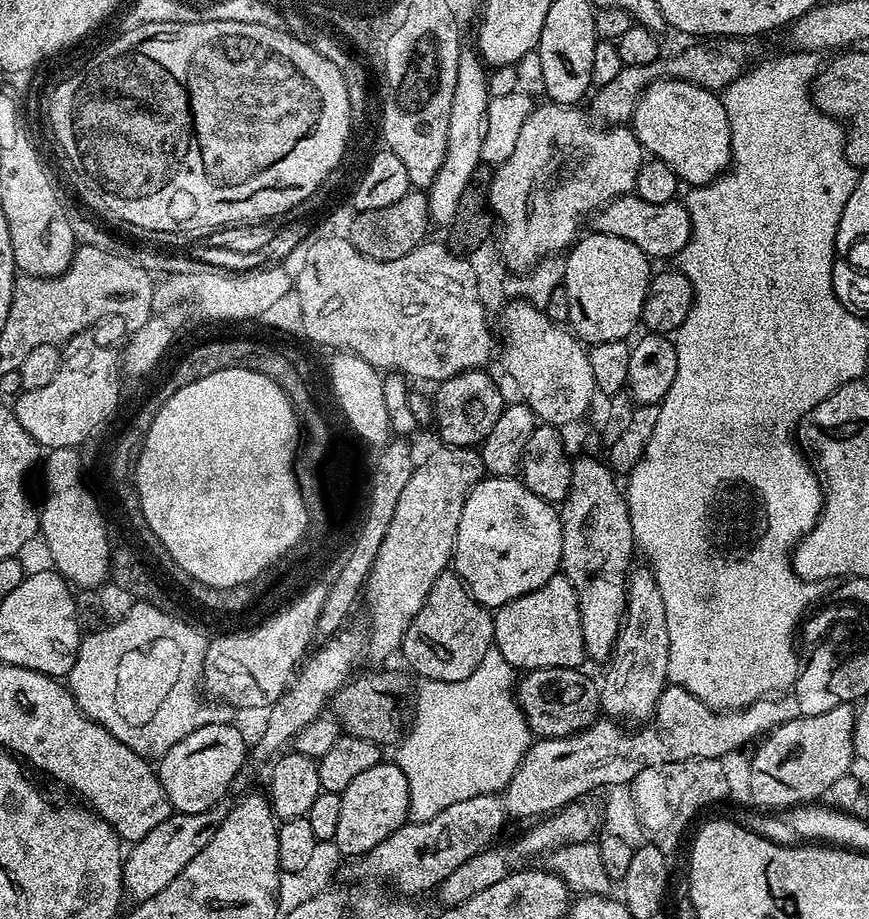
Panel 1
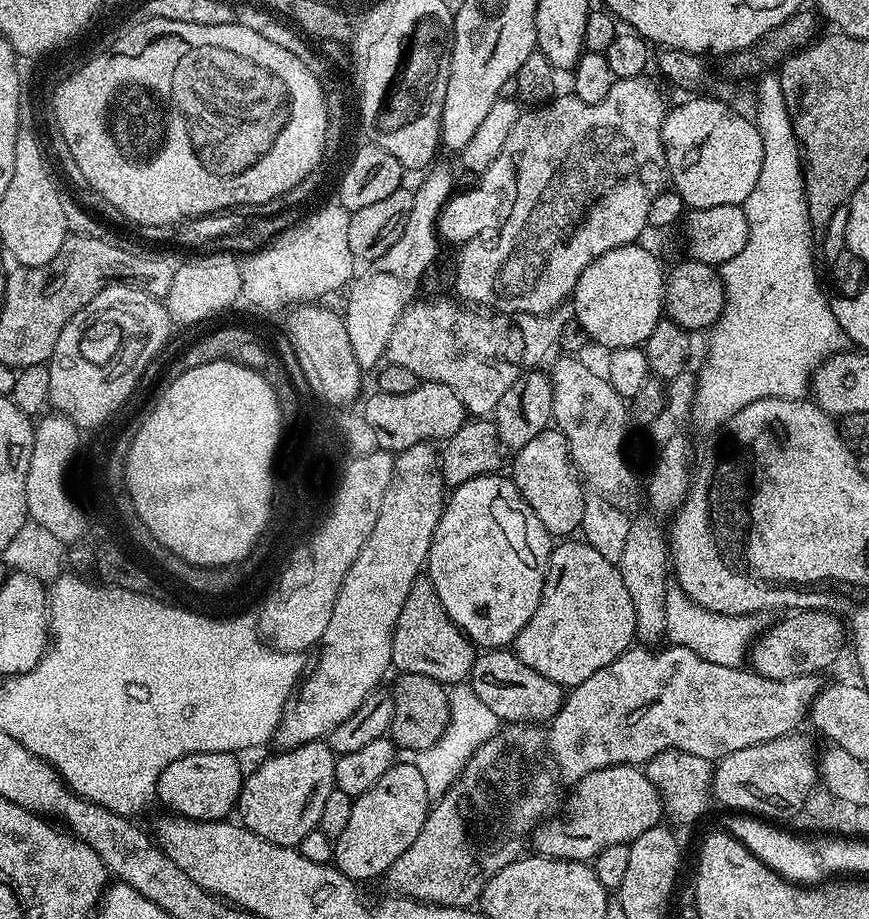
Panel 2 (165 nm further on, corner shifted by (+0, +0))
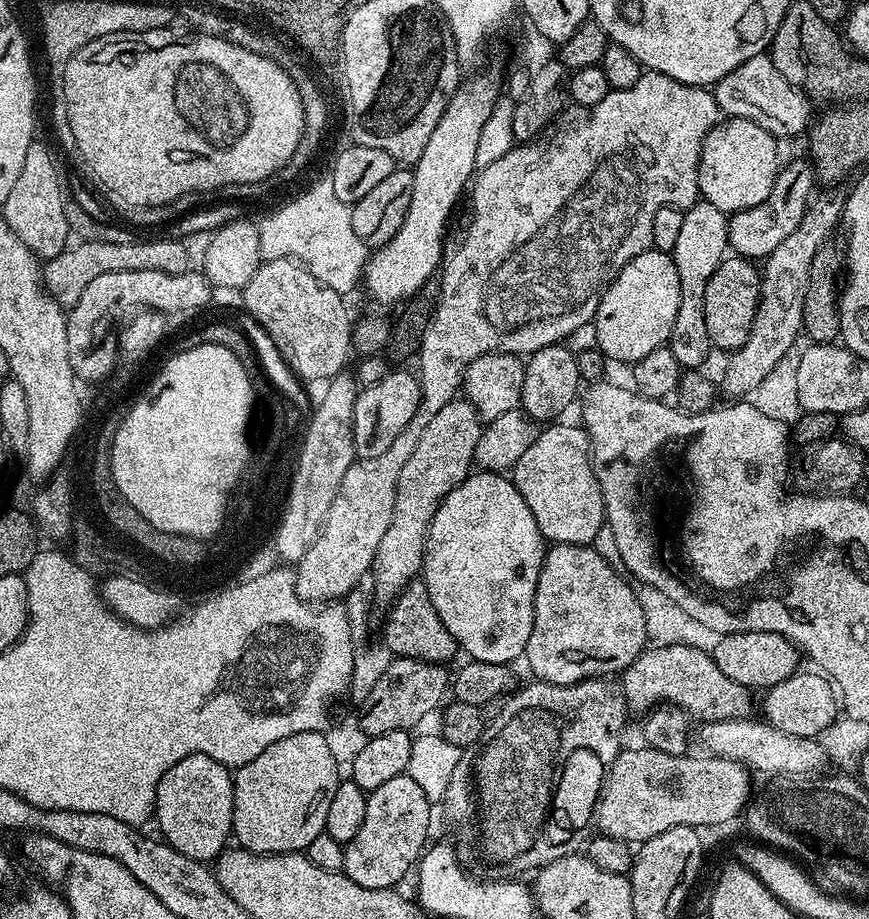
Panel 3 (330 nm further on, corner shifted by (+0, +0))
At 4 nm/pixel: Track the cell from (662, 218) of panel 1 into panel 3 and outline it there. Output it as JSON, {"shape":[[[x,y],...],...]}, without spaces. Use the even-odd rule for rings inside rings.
{"shape":[[[807,159],[792,160],[789,164],[787,161],[777,172],[776,181],[770,190],[770,198],[766,198],[766,202],[728,216],[729,249],[735,255],[753,262],[767,258],[781,242],[790,234],[794,234],[794,230],[798,230],[798,224],[806,214],[817,184],[815,171]]]}

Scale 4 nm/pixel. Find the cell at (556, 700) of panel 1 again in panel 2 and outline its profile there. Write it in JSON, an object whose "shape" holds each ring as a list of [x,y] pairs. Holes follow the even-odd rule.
{"shape":[[[512,650],[481,651],[472,667],[470,686],[501,722],[551,721],[563,706],[566,695],[562,685],[538,674],[538,670],[530,670]]]}

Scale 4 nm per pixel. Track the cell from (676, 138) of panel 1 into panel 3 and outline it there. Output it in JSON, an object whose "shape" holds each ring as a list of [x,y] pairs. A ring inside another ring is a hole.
{"shape":[[[735,118],[721,119],[710,130],[702,146],[698,166],[701,197],[707,203],[718,206],[718,210],[725,214],[741,212],[766,202],[766,198],[770,198],[776,174],[782,167],[782,159],[776,153],[776,144],[777,137],[762,130],[762,126],[754,122]]]}

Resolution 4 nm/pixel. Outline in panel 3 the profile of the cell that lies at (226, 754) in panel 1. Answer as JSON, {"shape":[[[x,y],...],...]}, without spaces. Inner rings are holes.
{"shape":[[[190,754],[182,762],[174,762],[156,787],[154,824],[160,827],[159,835],[164,843],[191,860],[215,861],[232,836],[233,779],[225,764],[214,762],[206,754]]]}

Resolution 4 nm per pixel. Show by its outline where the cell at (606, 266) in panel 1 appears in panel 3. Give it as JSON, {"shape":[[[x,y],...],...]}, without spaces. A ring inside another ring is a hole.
{"shape":[[[649,250],[638,254],[604,289],[600,305],[596,308],[594,329],[595,347],[609,361],[621,360],[625,366],[637,364],[650,350],[665,347],[674,330],[674,318],[678,318],[680,283],[678,270],[671,255]]]}

